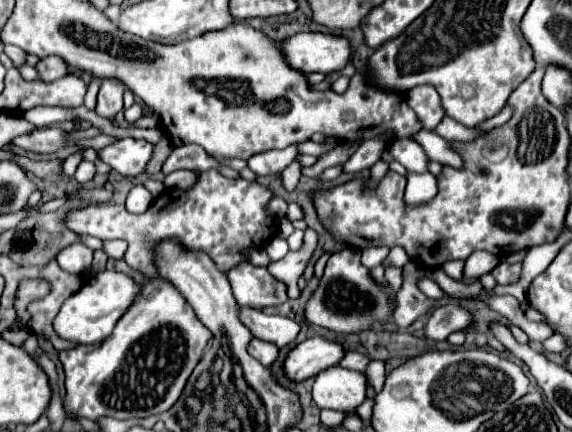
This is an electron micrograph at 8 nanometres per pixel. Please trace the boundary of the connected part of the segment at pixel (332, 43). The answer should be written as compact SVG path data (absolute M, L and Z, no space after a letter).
M322 32L296 34L282 42L280 48L288 64L304 74L338 72L348 64L352 56L352 44L348 38Z

